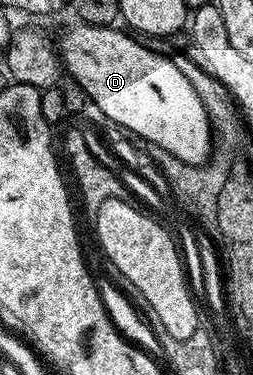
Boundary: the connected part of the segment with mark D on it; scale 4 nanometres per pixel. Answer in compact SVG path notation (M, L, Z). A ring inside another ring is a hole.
M82 22L76 25L76 28L71 28L64 34L63 41L58 41L57 51L66 75L76 80L84 93L98 106L100 113L106 115L112 125L119 125L128 133L140 136L141 139L147 140L148 145L156 144L181 162L194 165L207 164L212 159L213 153L210 120L206 116L201 98L197 96L188 79L177 70L172 57L167 54L162 56L161 53L138 44L134 40L136 39L134 35L126 31L118 32L118 27Z

